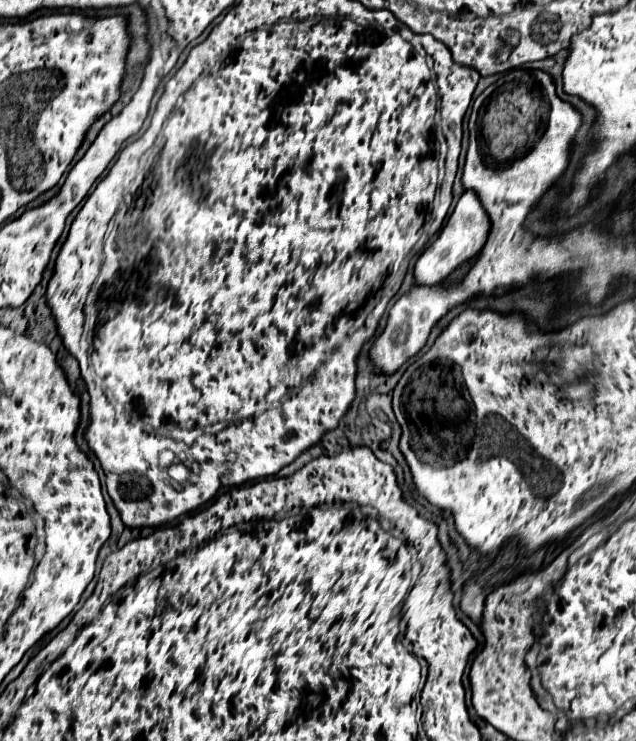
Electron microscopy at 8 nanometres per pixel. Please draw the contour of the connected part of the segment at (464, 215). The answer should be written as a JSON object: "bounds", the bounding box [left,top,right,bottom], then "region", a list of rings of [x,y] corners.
{"bounds":[414,191,490,285],"region":[[[464,191],[464,195],[460,197],[454,213],[450,215],[448,223],[440,231],[438,239],[416,261],[416,267],[414,267],[416,283],[418,285],[436,285],[436,283],[440,283],[462,261],[470,259],[472,255],[476,255],[484,247],[488,233],[490,233],[490,219],[486,217],[486,209],[482,209],[480,197],[474,195],[472,191]]]}

